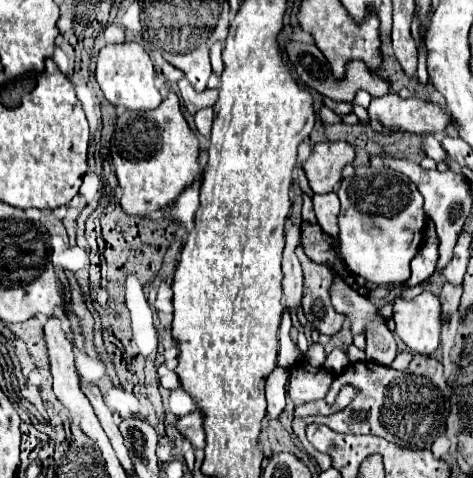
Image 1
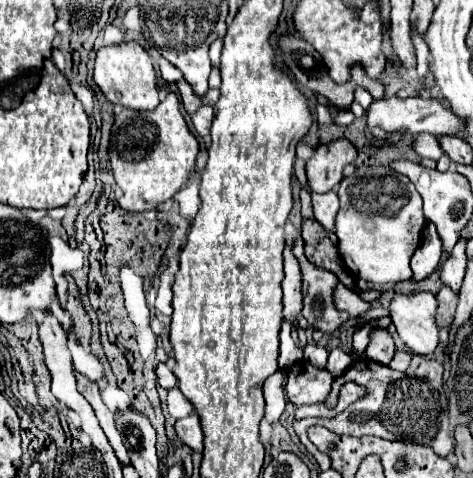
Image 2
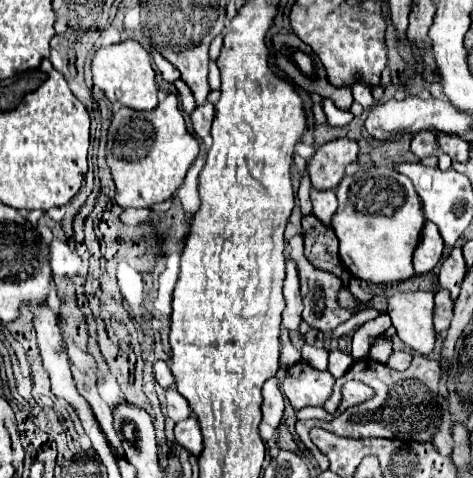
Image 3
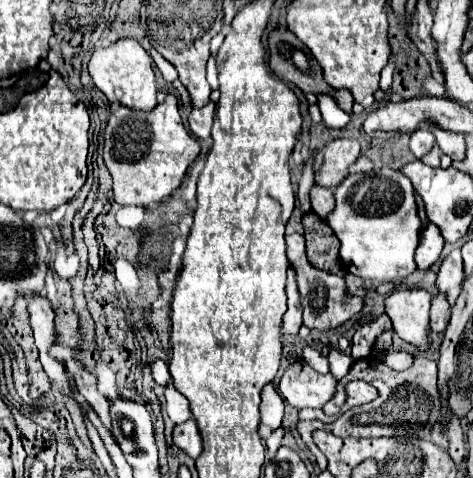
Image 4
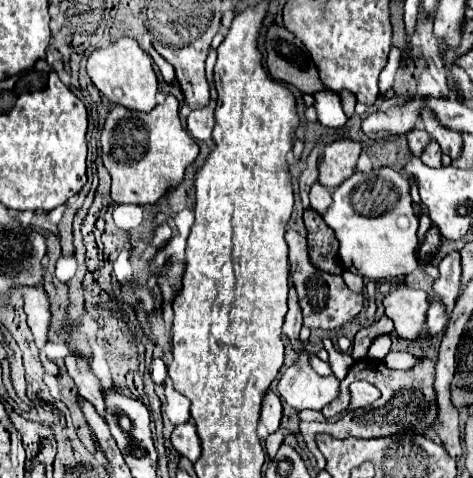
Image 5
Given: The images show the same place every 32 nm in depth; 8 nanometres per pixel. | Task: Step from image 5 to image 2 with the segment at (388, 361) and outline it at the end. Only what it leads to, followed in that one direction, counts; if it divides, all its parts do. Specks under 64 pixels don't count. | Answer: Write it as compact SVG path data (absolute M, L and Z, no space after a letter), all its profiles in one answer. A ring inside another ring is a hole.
M396 352L396 356L390 362L390 368L394 368L394 370L406 370L408 364L410 364L410 358L412 358L410 352Z

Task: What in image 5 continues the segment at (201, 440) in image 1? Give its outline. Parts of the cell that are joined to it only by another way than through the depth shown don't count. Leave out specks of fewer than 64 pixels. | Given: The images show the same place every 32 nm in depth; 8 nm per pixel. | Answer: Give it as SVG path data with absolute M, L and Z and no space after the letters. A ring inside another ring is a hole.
M184 422L184 424L180 424L180 426L174 428L174 432L172 432L172 446L182 456L190 458L192 462L198 460L202 448L200 448L200 438L198 438L194 422Z

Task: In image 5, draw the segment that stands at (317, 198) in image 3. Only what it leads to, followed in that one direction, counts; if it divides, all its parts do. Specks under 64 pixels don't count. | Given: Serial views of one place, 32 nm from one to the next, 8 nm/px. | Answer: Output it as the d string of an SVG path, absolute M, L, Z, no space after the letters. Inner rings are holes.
M314 184L310 190L310 206L312 210L316 210L320 216L328 210L328 206L332 204L332 192L330 188L324 188L322 184Z

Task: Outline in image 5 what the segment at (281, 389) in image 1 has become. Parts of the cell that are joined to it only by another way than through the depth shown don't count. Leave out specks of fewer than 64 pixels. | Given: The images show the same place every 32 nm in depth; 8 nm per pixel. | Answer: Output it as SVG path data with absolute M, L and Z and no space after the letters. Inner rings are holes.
M266 394L264 404L262 404L262 416L260 420L268 430L278 430L282 418L282 402L276 394Z

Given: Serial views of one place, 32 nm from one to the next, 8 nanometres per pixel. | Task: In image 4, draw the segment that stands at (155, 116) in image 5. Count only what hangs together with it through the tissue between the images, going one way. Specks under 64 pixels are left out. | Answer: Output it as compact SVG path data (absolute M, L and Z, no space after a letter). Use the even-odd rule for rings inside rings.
M168 94L154 110L138 112L120 106L110 114L106 132L104 132L104 162L114 180L114 200L122 206L150 206L168 198L184 180L188 166L196 160L200 152L198 140L184 128L184 122L178 112L178 98Z

